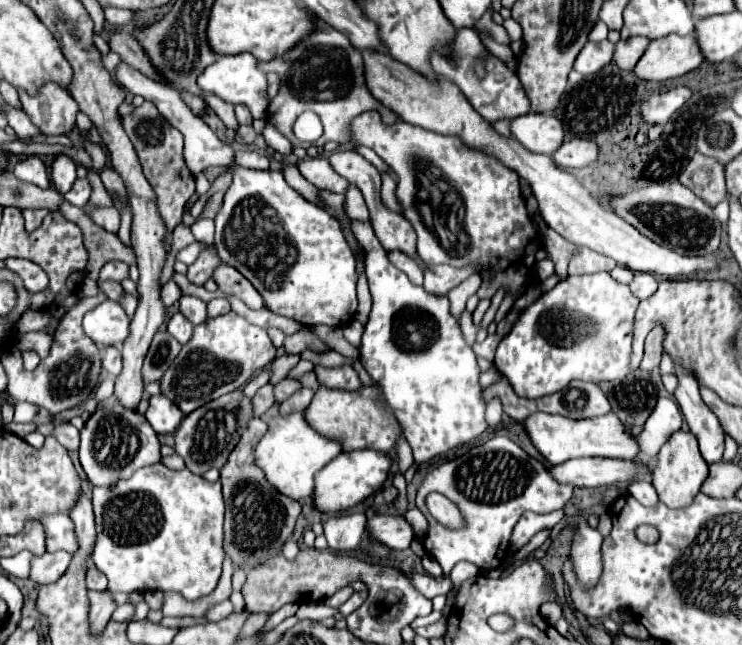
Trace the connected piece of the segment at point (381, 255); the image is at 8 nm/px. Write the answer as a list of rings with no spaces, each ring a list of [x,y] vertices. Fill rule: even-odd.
[[[351,219],[351,229],[367,255],[367,283],[373,297],[373,309],[369,315],[369,323],[365,325],[359,359],[373,381],[383,389],[383,395],[393,415],[397,417],[403,435],[413,449],[415,465],[405,473],[405,477],[411,479],[417,465],[479,437],[487,429],[485,403],[481,397],[483,387],[479,385],[481,371],[473,349],[463,341],[459,323],[449,313],[447,297],[435,297],[427,293],[423,287],[413,285],[407,275],[403,275],[403,271],[393,267],[387,259],[387,251],[371,233],[369,223],[355,223],[355,219]]]

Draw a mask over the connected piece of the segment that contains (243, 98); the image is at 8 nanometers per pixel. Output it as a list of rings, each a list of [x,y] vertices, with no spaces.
[[[249,53],[241,55],[231,55],[231,57],[219,57],[203,75],[199,75],[199,89],[213,93],[221,97],[227,103],[245,103],[251,109],[253,119],[265,119],[265,109],[269,105],[265,91],[267,91],[267,75],[257,69],[257,59]]]

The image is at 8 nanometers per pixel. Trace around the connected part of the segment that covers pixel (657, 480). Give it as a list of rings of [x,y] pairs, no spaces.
[[[681,429],[675,435],[671,435],[671,439],[661,447],[661,451],[657,455],[657,463],[655,463],[655,471],[653,471],[653,487],[659,495],[659,499],[667,507],[685,509],[693,503],[693,499],[699,493],[707,475],[709,475],[709,465],[701,459],[697,439],[693,437],[691,431]]]

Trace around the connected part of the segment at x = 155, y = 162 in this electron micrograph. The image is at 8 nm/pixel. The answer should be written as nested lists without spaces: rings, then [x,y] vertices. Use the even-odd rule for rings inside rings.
[[[145,101],[141,107],[137,107],[131,115],[123,117],[123,129],[125,129],[127,137],[131,139],[135,151],[139,155],[139,161],[143,165],[143,173],[157,195],[159,215],[167,227],[167,231],[173,233],[173,229],[181,223],[185,203],[195,193],[195,179],[183,161],[183,135],[175,127],[171,127],[159,115],[157,107],[149,101]]]

